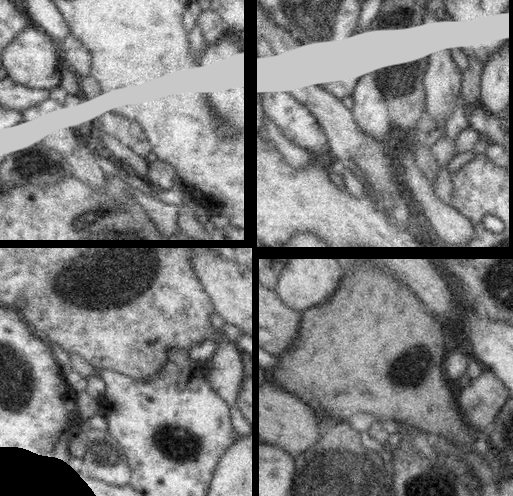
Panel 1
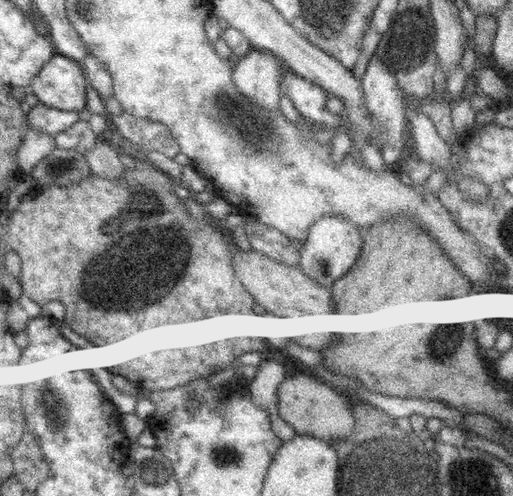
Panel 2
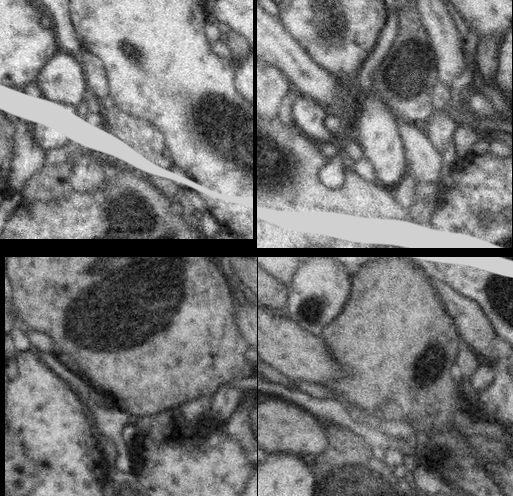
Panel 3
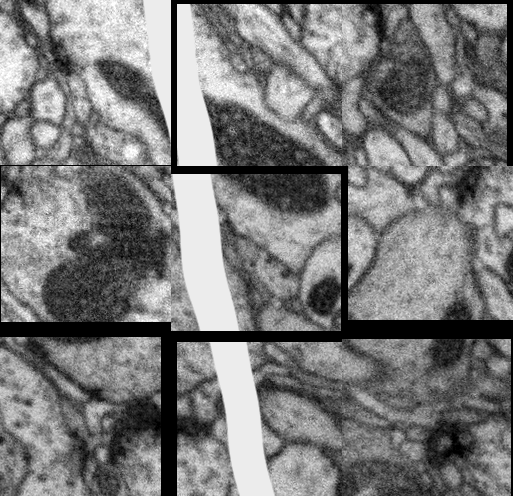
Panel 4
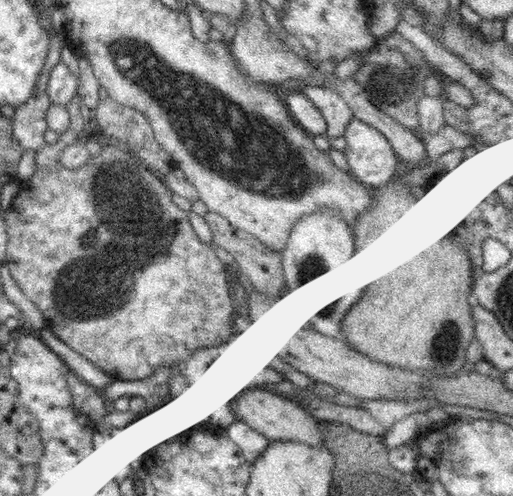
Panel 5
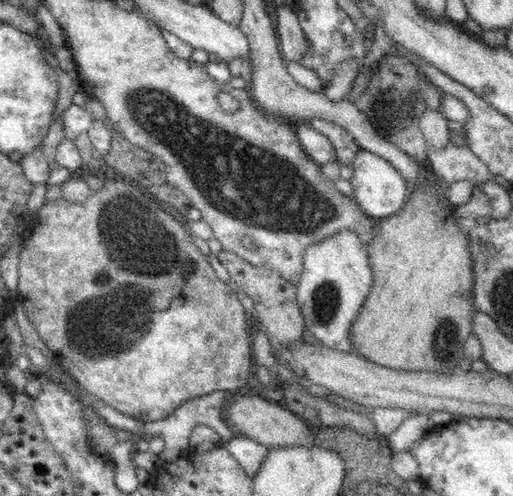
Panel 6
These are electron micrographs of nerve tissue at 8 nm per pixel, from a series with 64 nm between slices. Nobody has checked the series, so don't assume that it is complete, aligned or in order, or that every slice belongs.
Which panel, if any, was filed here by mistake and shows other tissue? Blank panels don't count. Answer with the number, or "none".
none

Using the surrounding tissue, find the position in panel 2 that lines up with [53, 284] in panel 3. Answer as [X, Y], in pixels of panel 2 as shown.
[62, 247]

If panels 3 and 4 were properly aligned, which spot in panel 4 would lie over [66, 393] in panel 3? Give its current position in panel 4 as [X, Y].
[42, 384]

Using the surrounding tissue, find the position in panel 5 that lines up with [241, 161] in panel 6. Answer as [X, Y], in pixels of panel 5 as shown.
[226, 119]

